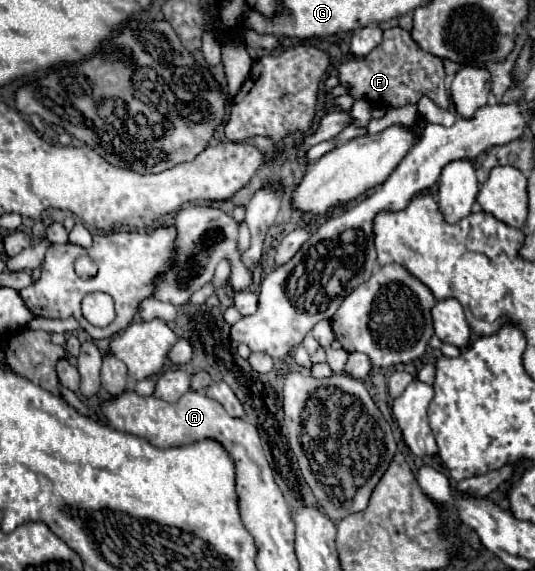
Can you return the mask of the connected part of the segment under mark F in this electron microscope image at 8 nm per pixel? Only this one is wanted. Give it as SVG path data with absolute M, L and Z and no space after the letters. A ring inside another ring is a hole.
M391 27L383 31L383 41L363 59L351 59L339 65L339 83L349 89L353 99L367 101L375 107L403 107L419 103L421 97L429 97L439 109L451 107L451 95L445 87L443 59L423 51L403 27ZM399 43L399 57L397 57Z

